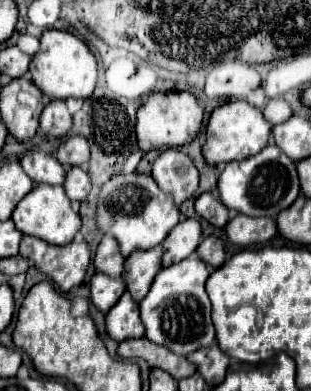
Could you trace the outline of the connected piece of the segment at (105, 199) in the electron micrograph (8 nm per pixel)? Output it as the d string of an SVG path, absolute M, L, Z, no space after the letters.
M117 174L101 186L95 222L103 234L113 234L121 254L129 256L133 250L149 250L159 246L179 222L179 208L149 174Z

